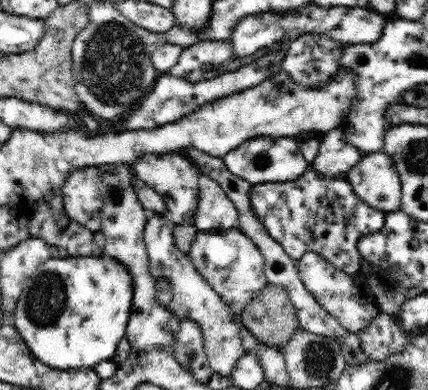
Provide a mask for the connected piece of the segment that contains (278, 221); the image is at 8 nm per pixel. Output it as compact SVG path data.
M309 165L299 179L254 184L249 190L248 198L258 214L256 218L262 225L266 225L267 233L282 245L291 259L297 261L308 251L314 251L331 262L339 271L355 276L364 275L364 279L369 275L372 264L357 251L356 243L361 236L379 231L384 226L385 214L379 208L361 201L347 180L323 176Z

